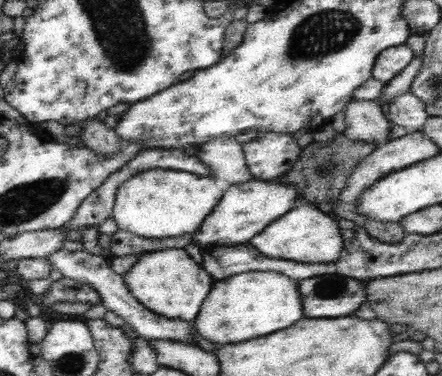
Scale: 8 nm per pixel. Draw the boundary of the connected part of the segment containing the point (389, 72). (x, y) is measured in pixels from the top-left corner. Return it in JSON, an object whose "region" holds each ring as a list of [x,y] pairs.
{"region":[[[406,43],[397,45],[394,48],[384,49],[375,61],[372,77],[378,79],[384,85],[390,79],[396,78],[396,75],[400,75],[414,56]]]}

